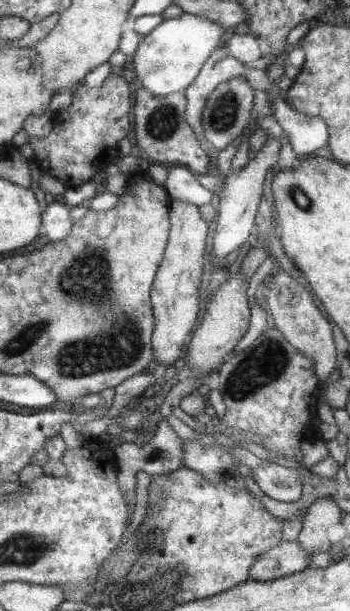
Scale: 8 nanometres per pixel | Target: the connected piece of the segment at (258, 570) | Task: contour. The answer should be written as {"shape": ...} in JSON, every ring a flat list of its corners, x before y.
{"shape":[[297,539,278,545,258,555,249,571,249,579,257,582,272,581,305,570,313,560,310,552,302,548]]}

